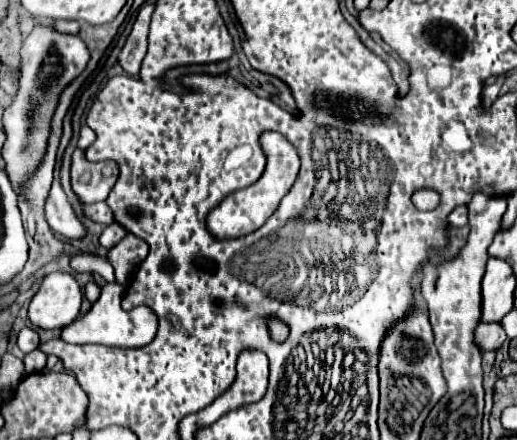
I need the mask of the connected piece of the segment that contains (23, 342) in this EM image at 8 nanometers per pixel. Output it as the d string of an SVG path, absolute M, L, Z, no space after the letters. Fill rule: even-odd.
M31 327L21 329L17 345L19 345L21 351L33 351L33 349L37 349L39 347L39 335L37 335L37 331L31 329Z

